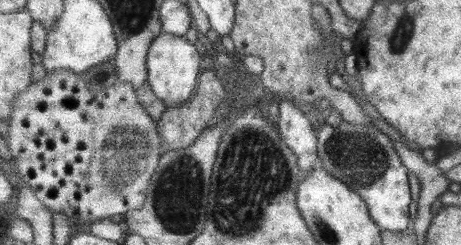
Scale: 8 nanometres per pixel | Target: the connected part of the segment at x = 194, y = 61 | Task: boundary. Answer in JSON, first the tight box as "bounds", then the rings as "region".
{"bounds":[148,32,201,107],"region":[[[164,32],[155,39],[148,60],[150,70],[148,82],[155,89],[157,96],[170,107],[186,103],[191,96],[191,90],[197,88],[197,76],[199,76],[201,58],[195,46],[189,44],[186,36]]]}

